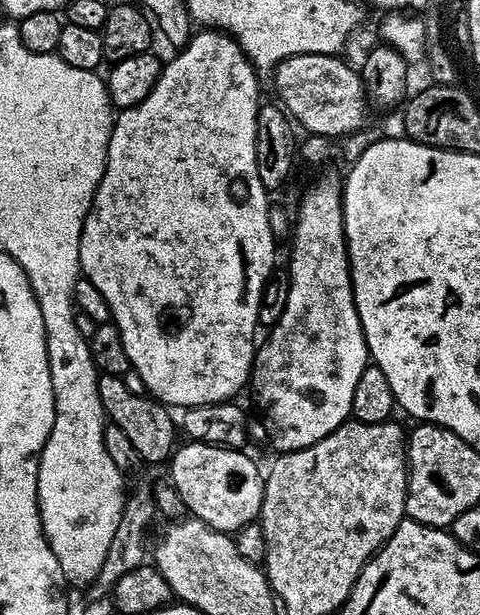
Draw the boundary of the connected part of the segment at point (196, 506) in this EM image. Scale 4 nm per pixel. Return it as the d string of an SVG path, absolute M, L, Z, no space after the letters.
M189 441L178 444L168 462L168 480L183 499L186 510L220 533L236 534L238 529L254 524L261 516L265 478L247 454L239 449L225 449L222 445Z

